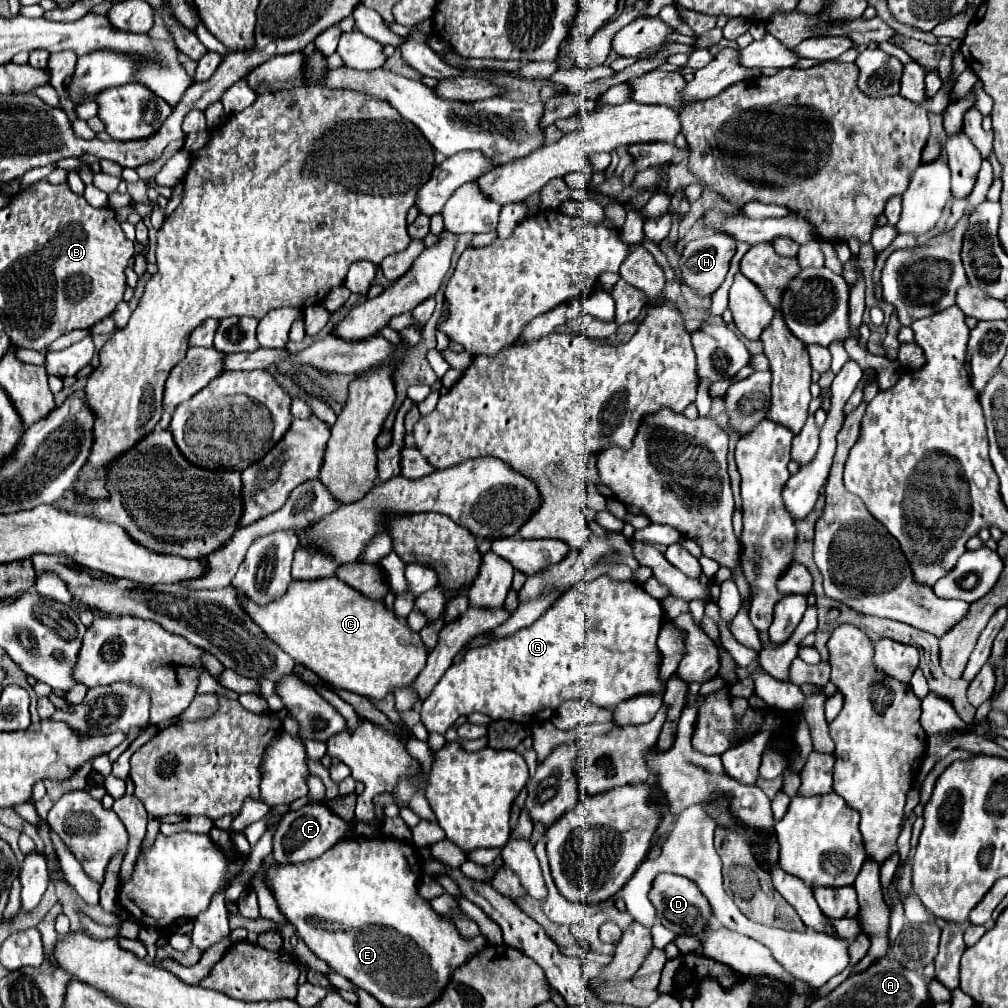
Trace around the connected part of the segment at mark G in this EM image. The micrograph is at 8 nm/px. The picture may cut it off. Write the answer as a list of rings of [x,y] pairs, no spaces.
[[[599,576],[595,582],[579,582],[579,586],[561,594],[531,626],[521,628],[503,640],[470,650],[461,662],[451,664],[439,684],[435,684],[431,694],[423,700],[421,720],[427,730],[441,734],[459,716],[471,712],[487,714],[493,720],[511,720],[533,726],[549,720],[567,700],[585,698],[595,706],[609,708],[641,692],[659,692],[659,654],[655,640],[663,624],[663,614],[661,602],[649,596],[641,584],[629,580],[619,582],[609,576]]]

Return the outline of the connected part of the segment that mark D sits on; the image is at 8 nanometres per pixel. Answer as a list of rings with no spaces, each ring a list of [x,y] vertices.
[[[659,874],[653,880],[653,886],[649,890],[649,900],[657,910],[657,920],[673,930],[675,934],[689,934],[689,936],[697,936],[701,934],[707,926],[709,926],[709,918],[711,918],[711,906],[707,902],[707,898],[703,898],[703,894],[699,894],[697,886],[683,876],[675,876],[675,874]]]

